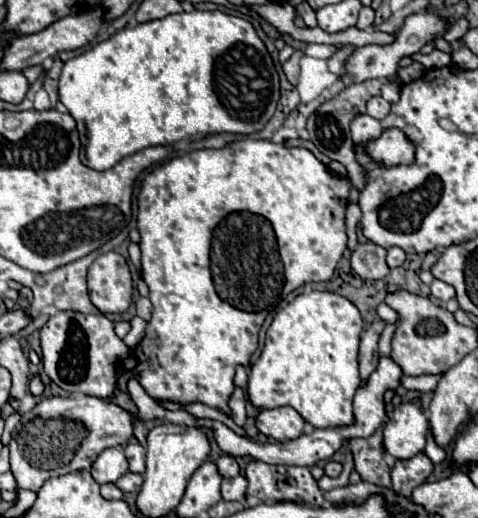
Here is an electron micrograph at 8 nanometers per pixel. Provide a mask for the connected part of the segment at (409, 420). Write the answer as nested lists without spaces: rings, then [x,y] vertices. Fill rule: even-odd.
[[[407,402],[399,404],[383,430],[383,448],[397,460],[409,460],[425,448],[427,418],[421,410],[421,404]]]

